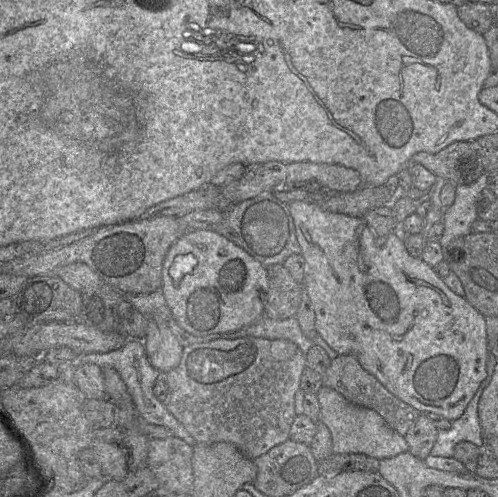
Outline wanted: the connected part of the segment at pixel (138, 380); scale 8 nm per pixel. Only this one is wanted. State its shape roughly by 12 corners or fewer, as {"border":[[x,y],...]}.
{"border":[[142,340],[106,353],[78,354],[75,364],[115,369],[136,414],[192,447],[183,425],[153,394],[161,373]]}

